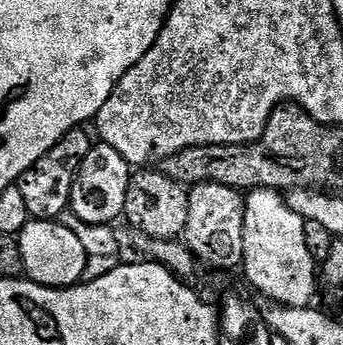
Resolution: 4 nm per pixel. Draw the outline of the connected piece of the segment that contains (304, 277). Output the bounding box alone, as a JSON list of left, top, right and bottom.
[243,187,319,307]

